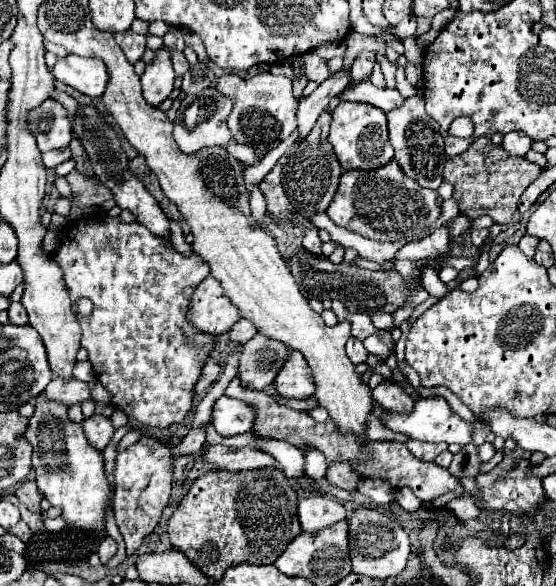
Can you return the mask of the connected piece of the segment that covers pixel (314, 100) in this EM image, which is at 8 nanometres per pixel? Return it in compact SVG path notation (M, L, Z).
M342 69L342 73L334 79L326 79L324 83L318 85L318 89L304 97L300 103L298 103L298 113L296 113L296 119L298 119L298 139L304 139L308 135L308 131L314 127L318 115L322 113L322 109L326 109L328 101L338 95L340 91L346 89L346 85L350 83L350 77L348 77L348 71Z

